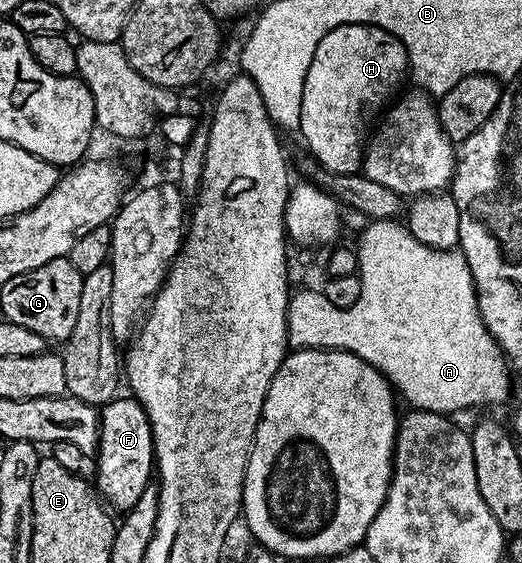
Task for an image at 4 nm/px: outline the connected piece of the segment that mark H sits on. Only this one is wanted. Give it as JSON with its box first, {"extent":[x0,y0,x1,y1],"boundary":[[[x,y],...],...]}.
{"extent":[298,23,407,175],"boundary":[[[345,23],[327,33],[316,45],[308,77],[304,77],[298,126],[319,168],[341,175],[361,172],[366,144],[407,75],[406,50],[392,33],[368,23]]]}

